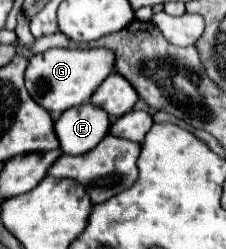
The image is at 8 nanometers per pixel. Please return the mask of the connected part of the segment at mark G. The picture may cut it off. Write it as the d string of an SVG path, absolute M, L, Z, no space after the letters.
M51 48L47 52L29 58L29 66L25 72L25 86L31 98L57 118L65 110L89 102L91 94L113 72L115 72L115 52L111 52L109 48L87 48L87 50Z

